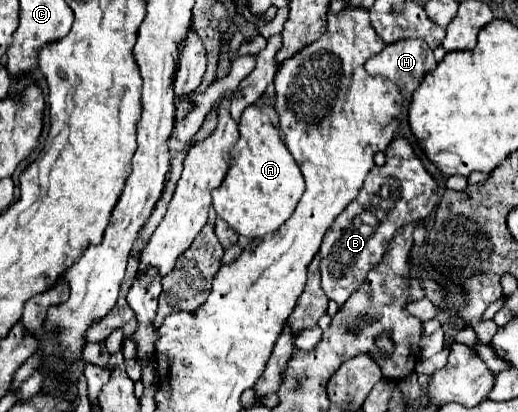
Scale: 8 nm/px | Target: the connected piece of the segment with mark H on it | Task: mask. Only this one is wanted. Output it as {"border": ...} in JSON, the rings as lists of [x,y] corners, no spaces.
{"border":[[[422,39],[390,43],[366,63],[366,71],[370,75],[386,77],[408,93],[414,93],[424,75],[432,69],[436,69],[436,59],[432,49]]]}

